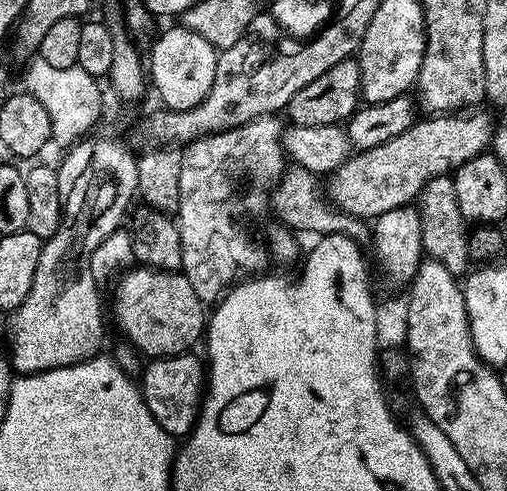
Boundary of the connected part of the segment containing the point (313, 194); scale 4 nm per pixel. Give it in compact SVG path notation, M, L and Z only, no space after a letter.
M295 163L289 164L280 176L280 182L270 198L270 209L281 226L292 230L293 234L316 233L320 237L329 237L335 233L346 235L353 243L367 242L370 237L370 225L363 217L344 213L338 206L328 200L322 181L317 174L306 171L306 167Z

